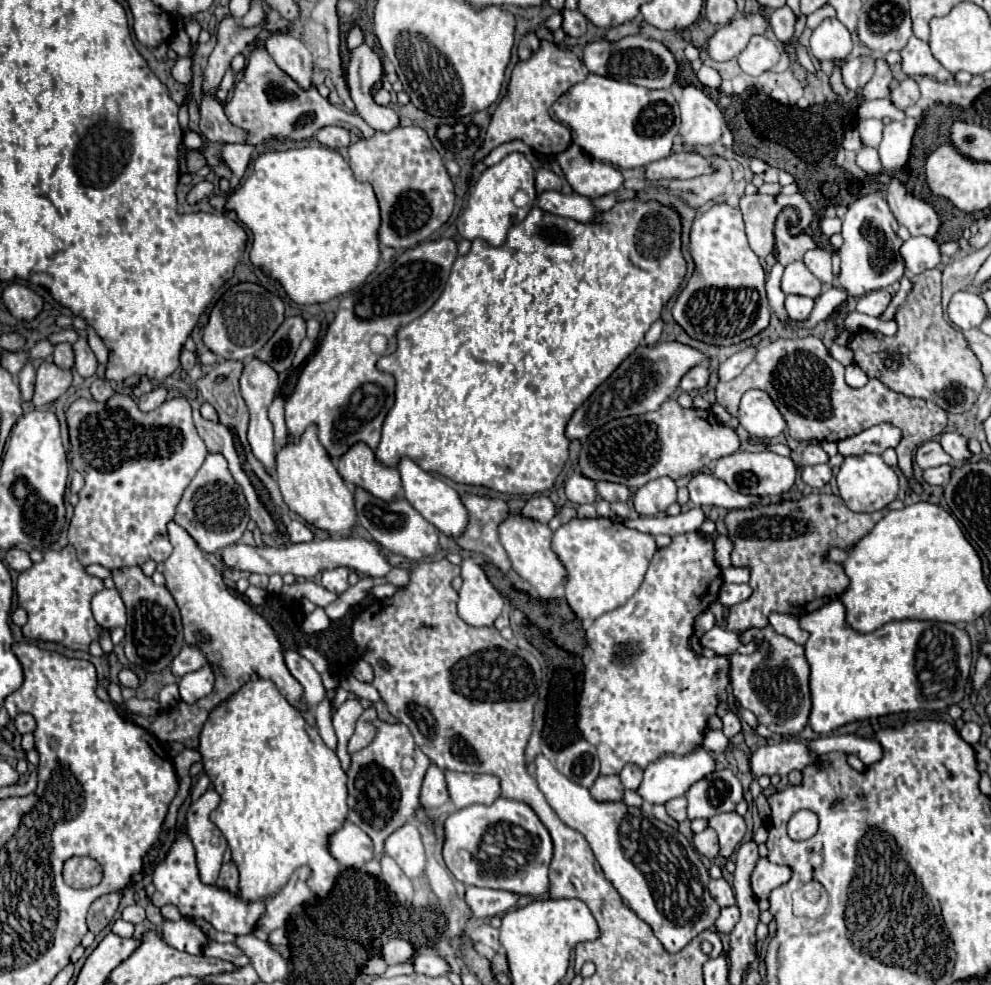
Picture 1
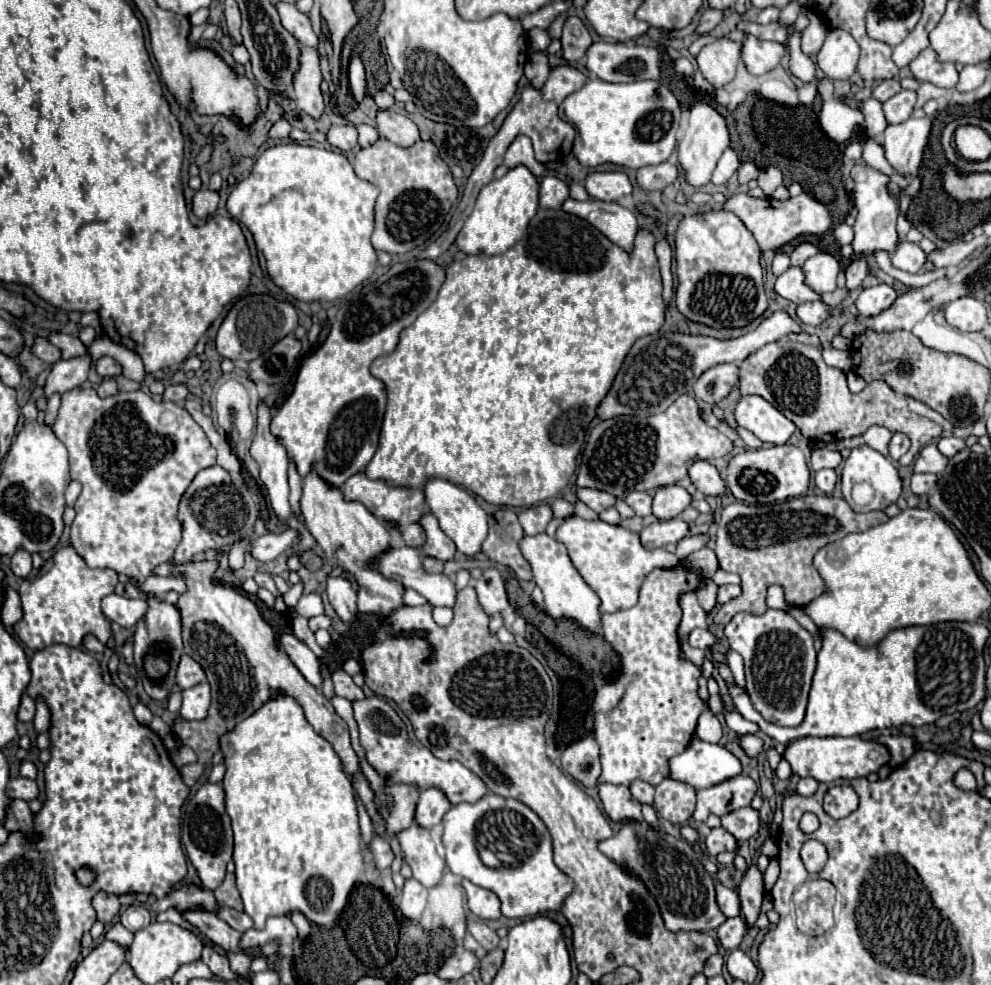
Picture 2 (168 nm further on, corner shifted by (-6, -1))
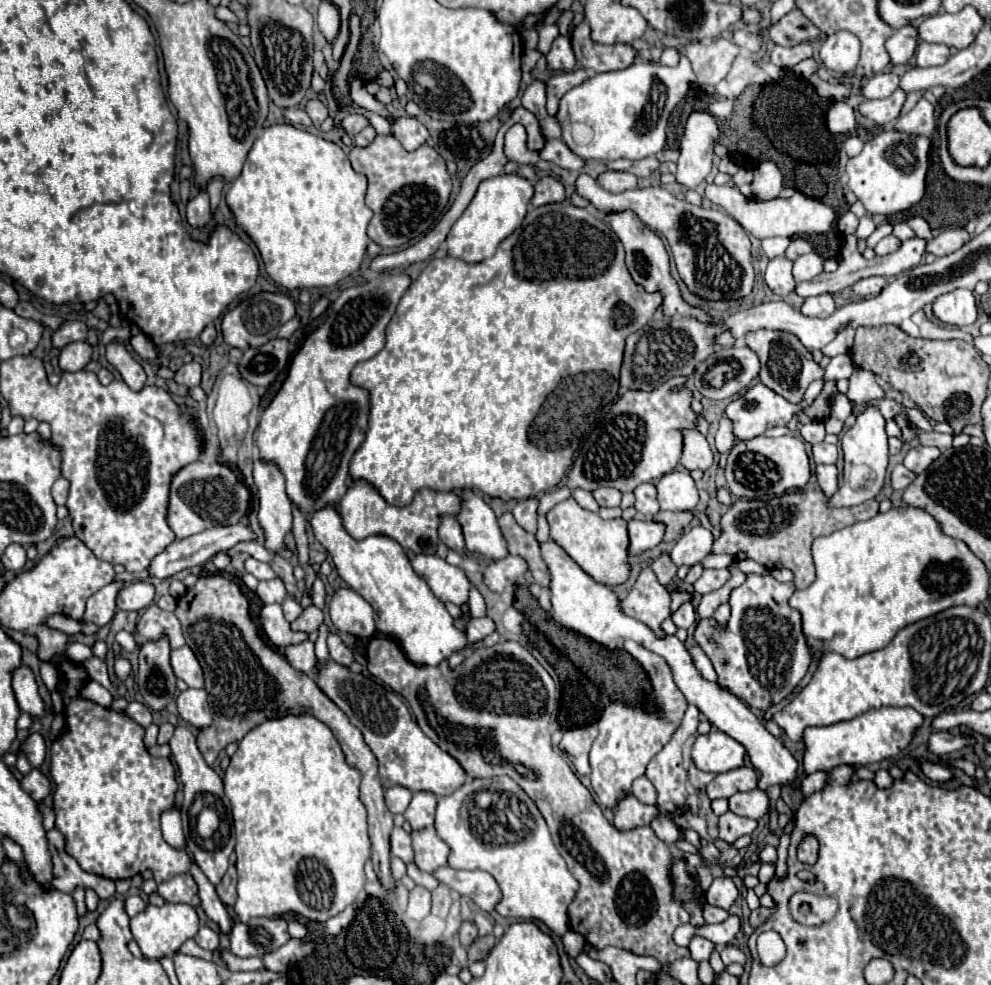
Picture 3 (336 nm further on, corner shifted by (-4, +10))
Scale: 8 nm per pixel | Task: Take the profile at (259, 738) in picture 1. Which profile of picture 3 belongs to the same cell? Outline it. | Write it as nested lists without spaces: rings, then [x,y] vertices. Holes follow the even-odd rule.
[[[309,712],[285,714],[281,718],[269,718],[243,736],[243,740],[239,742],[237,752],[231,756],[231,764],[223,776],[225,796],[231,800],[231,806],[233,806],[231,812],[233,812],[233,826],[235,826],[235,836],[237,836],[235,854],[237,854],[239,884],[237,884],[235,912],[241,922],[247,922],[249,918],[255,918],[255,916],[281,916],[287,912],[305,916],[309,920],[325,922],[331,916],[343,912],[349,904],[353,904],[357,900],[357,896],[361,894],[361,890],[365,886],[363,866],[365,866],[365,860],[371,856],[371,842],[367,836],[367,814],[365,814],[365,806],[359,800],[359,782],[361,782],[361,774],[357,774],[357,770],[353,770],[353,766],[349,766],[345,762],[343,750],[341,750],[339,742],[333,738],[331,730]]]

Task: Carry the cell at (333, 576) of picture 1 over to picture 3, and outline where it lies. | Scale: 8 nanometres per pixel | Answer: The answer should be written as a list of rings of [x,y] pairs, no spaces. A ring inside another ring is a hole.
[[[353,588],[335,590],[329,610],[331,610],[333,624],[341,632],[349,632],[361,638],[373,636],[375,632],[373,608]]]

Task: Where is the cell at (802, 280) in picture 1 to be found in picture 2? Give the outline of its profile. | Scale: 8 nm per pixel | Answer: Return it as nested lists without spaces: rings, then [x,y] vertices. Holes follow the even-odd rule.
[[[789,267],[785,273],[781,273],[777,277],[777,283],[775,283],[775,291],[777,295],[781,295],[783,299],[787,301],[793,301],[793,303],[805,303],[805,301],[815,301],[815,299],[821,299],[813,289],[809,289],[805,283],[803,283],[803,271],[801,267]]]

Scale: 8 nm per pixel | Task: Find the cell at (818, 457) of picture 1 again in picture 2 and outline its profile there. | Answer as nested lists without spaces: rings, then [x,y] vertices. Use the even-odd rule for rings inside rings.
[[[817,449],[813,451],[811,457],[811,469],[819,471],[819,469],[835,469],[841,463],[841,453],[839,451],[829,451],[829,449]]]

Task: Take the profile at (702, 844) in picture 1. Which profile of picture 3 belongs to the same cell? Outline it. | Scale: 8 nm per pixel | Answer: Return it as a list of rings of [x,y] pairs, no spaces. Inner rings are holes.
[[[725,812],[723,816],[719,816],[719,838],[725,840],[727,844],[733,844],[743,834],[751,834],[755,828],[757,828],[755,820],[741,818],[733,812]]]

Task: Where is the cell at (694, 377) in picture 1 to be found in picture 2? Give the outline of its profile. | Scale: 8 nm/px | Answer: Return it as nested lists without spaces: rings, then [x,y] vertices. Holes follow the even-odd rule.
[[[721,363],[707,369],[693,385],[695,397],[707,405],[719,405],[739,383],[739,365]]]

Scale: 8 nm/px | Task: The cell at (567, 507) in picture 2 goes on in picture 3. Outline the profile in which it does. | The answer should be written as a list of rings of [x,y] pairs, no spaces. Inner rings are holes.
[[[567,486],[551,490],[551,492],[545,492],[543,496],[539,496],[539,514],[547,514],[555,504],[567,500],[569,496],[571,496],[571,490]]]

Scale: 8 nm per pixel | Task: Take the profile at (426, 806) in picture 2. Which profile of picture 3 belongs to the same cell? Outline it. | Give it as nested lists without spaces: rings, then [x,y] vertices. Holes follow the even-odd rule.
[[[417,792],[413,794],[413,800],[409,808],[405,810],[405,820],[411,824],[413,830],[433,826],[435,820],[435,808],[437,808],[437,798],[435,794],[429,792]]]

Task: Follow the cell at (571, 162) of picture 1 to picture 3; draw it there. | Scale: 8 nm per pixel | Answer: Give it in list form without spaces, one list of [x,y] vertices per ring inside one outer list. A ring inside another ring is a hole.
[[[605,170],[597,176],[597,184],[609,192],[625,192],[637,186],[637,176],[629,172],[617,172],[617,170]]]

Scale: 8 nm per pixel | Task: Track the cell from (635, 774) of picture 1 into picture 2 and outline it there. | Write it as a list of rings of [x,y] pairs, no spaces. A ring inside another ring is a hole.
[[[637,779],[637,781],[633,781],[633,785],[629,789],[631,789],[631,793],[633,793],[633,797],[637,801],[647,803],[647,805],[653,805],[653,795],[655,795],[655,787],[653,785]]]

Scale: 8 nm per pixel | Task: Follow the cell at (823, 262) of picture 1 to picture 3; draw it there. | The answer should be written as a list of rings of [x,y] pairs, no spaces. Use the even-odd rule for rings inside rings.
[[[809,252],[809,254],[795,260],[793,276],[795,276],[797,282],[811,280],[811,278],[819,276],[821,272],[823,272],[823,258],[817,252]]]

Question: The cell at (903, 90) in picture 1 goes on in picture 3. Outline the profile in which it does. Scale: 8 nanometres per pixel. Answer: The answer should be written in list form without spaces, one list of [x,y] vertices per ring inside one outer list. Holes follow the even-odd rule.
[[[897,88],[891,96],[887,98],[881,98],[881,100],[865,100],[861,104],[861,114],[865,114],[869,120],[881,124],[881,126],[887,126],[891,124],[893,120],[899,118],[899,112],[905,104],[905,90]]]

